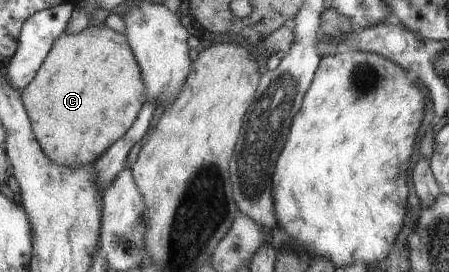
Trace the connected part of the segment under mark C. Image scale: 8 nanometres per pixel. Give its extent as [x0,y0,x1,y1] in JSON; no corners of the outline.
[20,22,146,166]

